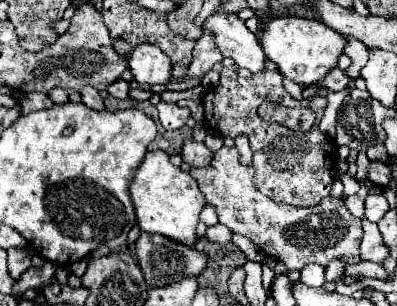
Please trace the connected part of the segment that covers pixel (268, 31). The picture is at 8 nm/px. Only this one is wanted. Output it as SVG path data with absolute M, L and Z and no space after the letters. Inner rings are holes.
M285 16L285 18L273 18L267 22L267 26L263 26L259 44L265 56L277 64L277 70L285 78L309 86L321 80L331 68L337 66L337 58L343 54L345 48L345 38L319 20Z

